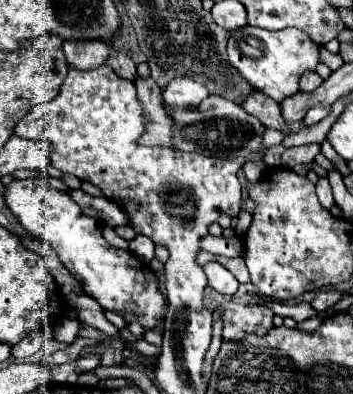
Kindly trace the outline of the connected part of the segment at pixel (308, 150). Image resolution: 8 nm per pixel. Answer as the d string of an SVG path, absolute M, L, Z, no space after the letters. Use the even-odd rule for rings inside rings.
M317 143L287 148L285 150L285 160L281 156L281 164L285 168L293 168L297 164L309 164L320 152L321 145Z

